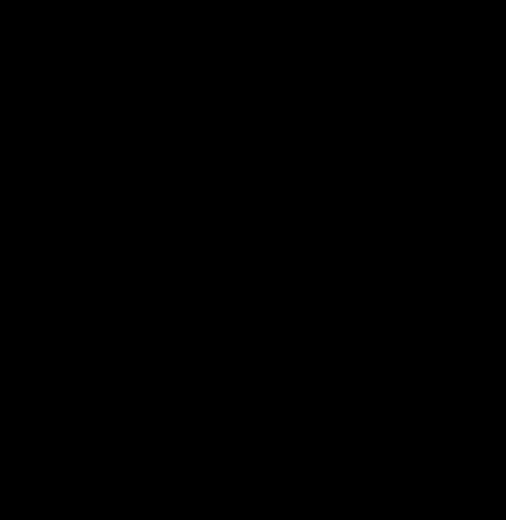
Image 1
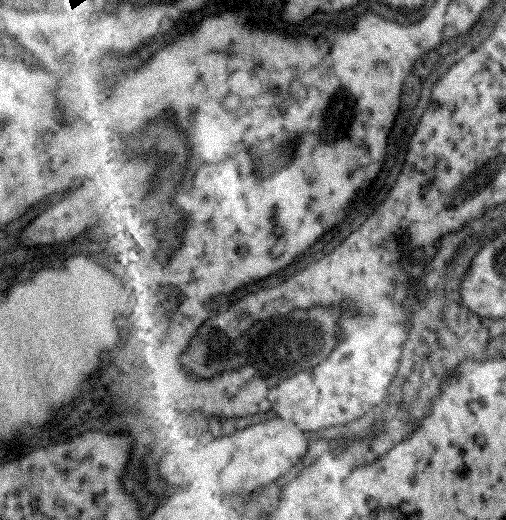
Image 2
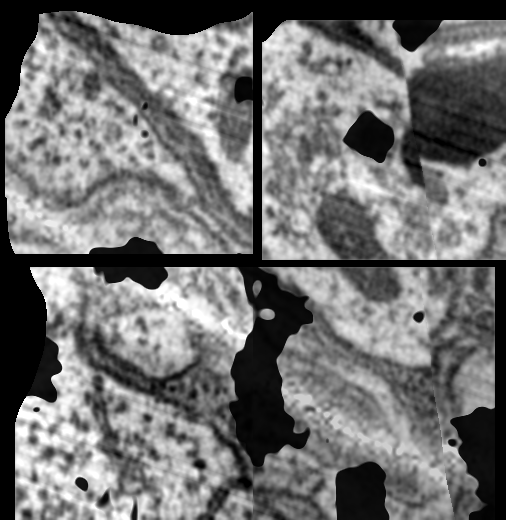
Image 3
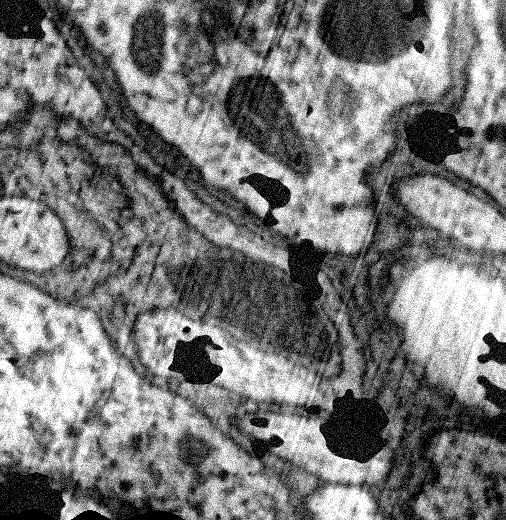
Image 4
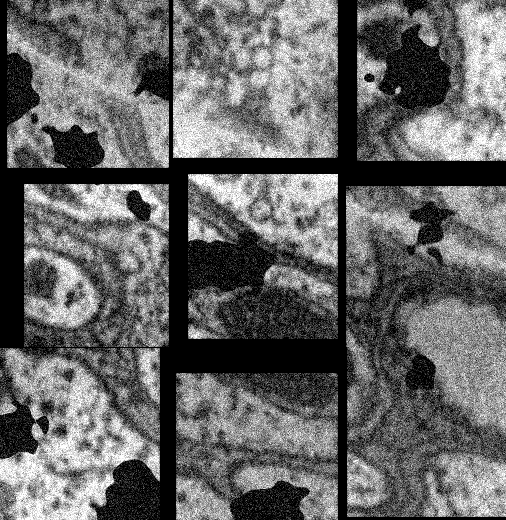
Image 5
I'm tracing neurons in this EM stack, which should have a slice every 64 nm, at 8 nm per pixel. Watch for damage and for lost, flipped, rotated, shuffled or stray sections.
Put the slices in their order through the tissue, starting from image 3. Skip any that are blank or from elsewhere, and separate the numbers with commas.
3, 4, 5, 2

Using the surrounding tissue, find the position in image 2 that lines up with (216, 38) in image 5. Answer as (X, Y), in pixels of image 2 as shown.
(272, 79)

